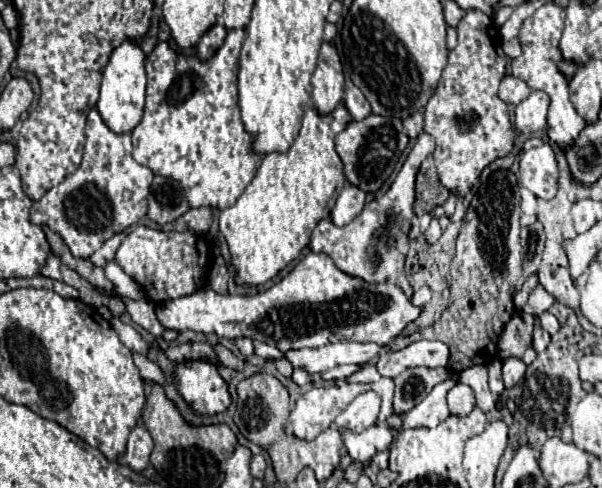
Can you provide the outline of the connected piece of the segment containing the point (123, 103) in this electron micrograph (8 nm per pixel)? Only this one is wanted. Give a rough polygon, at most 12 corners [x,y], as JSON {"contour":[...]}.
{"contour":[[126,39],[104,69],[96,109],[116,133],[142,119],[140,45]]}

